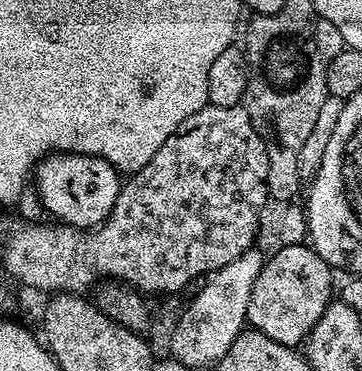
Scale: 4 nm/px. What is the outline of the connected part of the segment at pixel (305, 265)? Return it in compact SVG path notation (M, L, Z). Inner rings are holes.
M287 244L280 252L266 257L261 274L257 274L253 294L249 294L247 307L247 324L254 331L288 346L304 343L317 318L333 299L331 265L325 263L314 248L303 244Z

